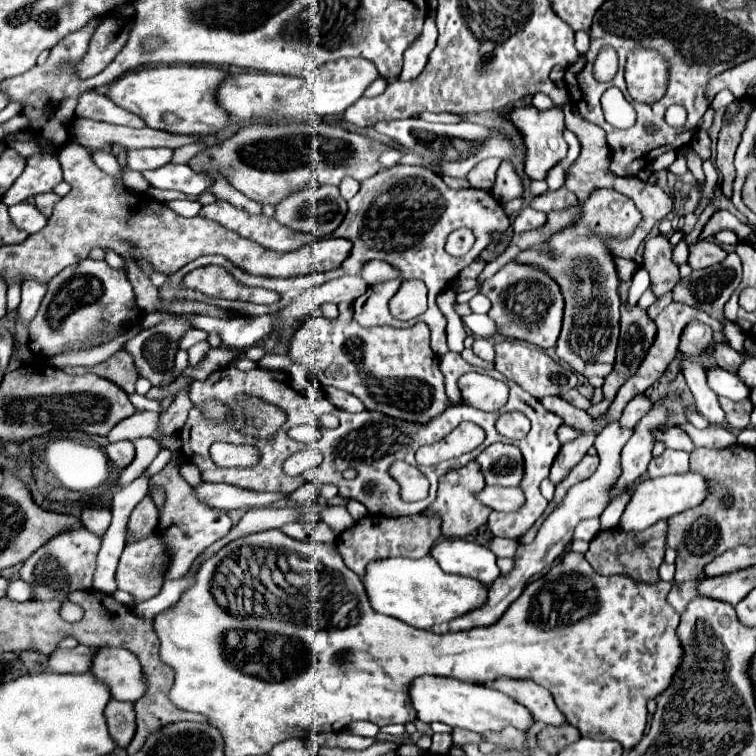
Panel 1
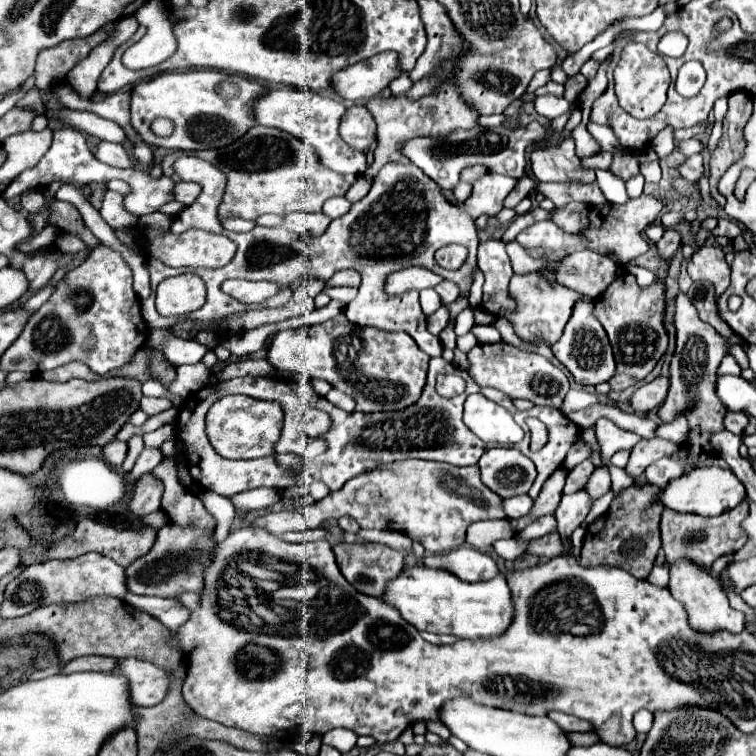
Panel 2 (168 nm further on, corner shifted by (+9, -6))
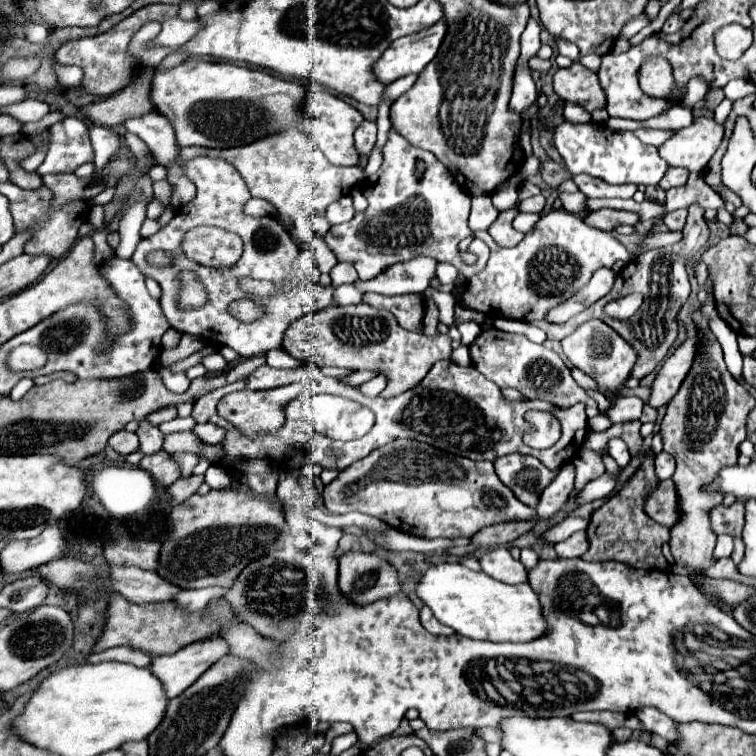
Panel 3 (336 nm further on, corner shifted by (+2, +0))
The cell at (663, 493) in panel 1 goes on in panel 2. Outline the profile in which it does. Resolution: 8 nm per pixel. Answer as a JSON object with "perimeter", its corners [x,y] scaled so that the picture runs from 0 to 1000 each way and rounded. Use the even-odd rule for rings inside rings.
{"perimeter":[[[927,618],[927,620],[917,620],[914,626],[903,628],[903,631],[885,636],[885,642],[872,655],[872,663],[880,671],[901,676],[901,679],[954,681],[956,676],[975,671],[980,663],[988,663],[988,649],[985,649],[985,642],[975,634],[975,628],[967,620]]]}

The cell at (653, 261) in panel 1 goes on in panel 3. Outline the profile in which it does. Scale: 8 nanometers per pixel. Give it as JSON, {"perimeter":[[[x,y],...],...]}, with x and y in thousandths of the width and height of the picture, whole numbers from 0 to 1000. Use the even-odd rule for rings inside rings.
{"perimeter":[[[897,276],[897,279],[886,279],[878,284],[878,295],[886,306],[902,306],[905,295],[907,295],[907,276]]]}

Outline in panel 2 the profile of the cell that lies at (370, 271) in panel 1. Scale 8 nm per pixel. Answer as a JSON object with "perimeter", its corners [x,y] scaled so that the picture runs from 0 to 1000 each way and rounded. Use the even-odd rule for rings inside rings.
{"perimeter":[[[456,356],[443,361],[438,372],[433,372],[433,380],[475,380],[475,374],[478,374],[475,361],[467,356]]]}

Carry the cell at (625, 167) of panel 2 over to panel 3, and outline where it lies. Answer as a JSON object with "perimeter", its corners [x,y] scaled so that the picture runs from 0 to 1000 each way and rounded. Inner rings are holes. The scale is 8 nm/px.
{"perimeter":[[[754,231],[754,237],[765,245],[765,250],[775,261],[823,261],[823,263],[831,263],[844,251],[839,243],[807,245],[791,234],[780,234],[780,231]]]}

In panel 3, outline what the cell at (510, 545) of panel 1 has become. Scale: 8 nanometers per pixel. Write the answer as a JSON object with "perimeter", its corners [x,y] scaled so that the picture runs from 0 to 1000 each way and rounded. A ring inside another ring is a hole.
{"perimeter":[[[751,684],[751,687],[746,687],[743,692],[733,694],[730,700],[720,702],[720,705],[717,705],[717,713],[720,713],[722,718],[738,718],[738,716],[751,713],[757,705],[762,705],[762,700],[775,697],[775,694],[778,694],[778,689],[772,689],[772,687],[759,687],[759,684]]]}

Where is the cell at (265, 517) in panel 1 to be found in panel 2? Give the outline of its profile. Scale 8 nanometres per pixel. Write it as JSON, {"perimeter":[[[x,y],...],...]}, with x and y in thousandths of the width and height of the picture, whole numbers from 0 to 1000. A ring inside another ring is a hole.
{"perimeter":[[[533,607],[462,634],[448,649],[438,649],[430,660],[417,663],[398,676],[353,679],[351,684],[343,684],[337,694],[369,708],[377,702],[414,700],[435,687],[451,687],[456,681],[467,684],[478,700],[536,705],[546,716],[554,716],[562,729],[573,734],[610,724],[615,718],[615,702],[623,692],[671,684],[665,679],[665,660],[636,639],[631,615],[602,618],[575,610]]]}

